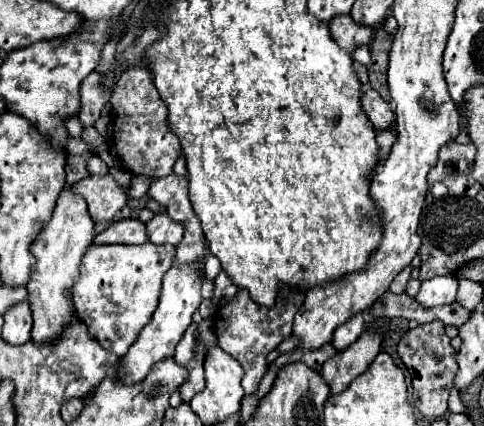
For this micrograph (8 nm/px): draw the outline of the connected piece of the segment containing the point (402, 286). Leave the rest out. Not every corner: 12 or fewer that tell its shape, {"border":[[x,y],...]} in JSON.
{"border":[[412,268],[404,270],[394,278],[390,290],[404,294],[406,282],[410,280]]}

